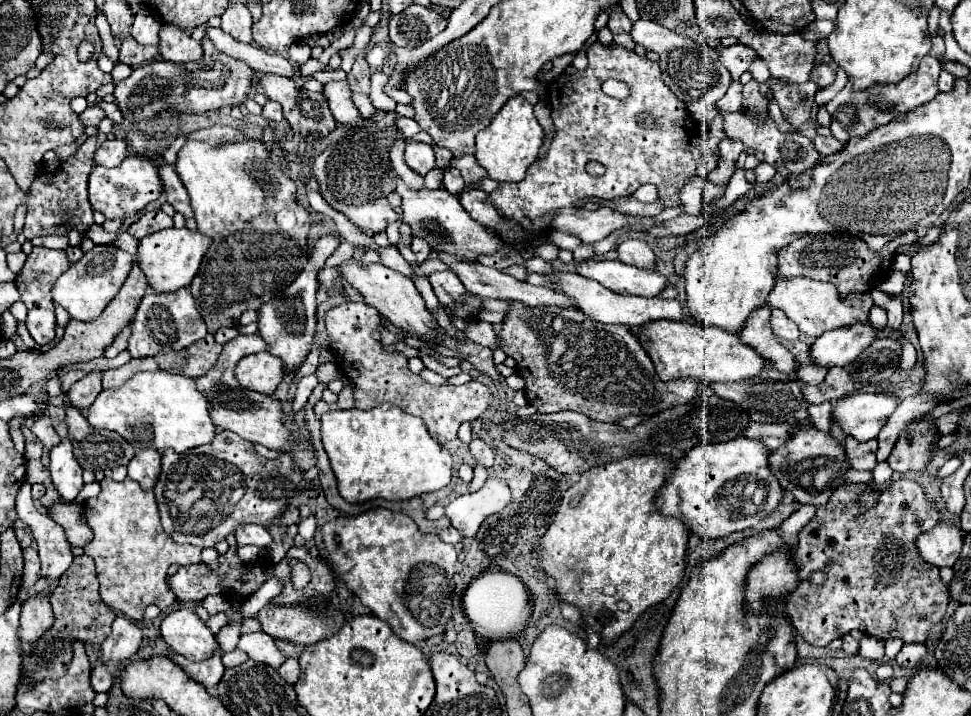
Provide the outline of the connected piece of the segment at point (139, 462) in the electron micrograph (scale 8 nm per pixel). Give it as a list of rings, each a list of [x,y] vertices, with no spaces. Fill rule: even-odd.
[[[140,450],[128,464],[128,476],[136,480],[142,490],[152,490],[154,484],[158,482],[162,462],[160,462],[160,452],[156,450]]]

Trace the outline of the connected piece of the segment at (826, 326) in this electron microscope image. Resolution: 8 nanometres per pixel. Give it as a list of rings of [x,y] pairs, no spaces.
[[[792,278],[792,280],[778,280],[774,290],[768,296],[768,304],[772,308],[780,308],[786,312],[790,320],[794,320],[800,328],[800,332],[818,338],[828,330],[834,328],[844,328],[852,324],[862,324],[868,322],[868,312],[874,306],[874,300],[870,292],[864,294],[852,294],[842,298],[834,284],[828,282],[816,282],[810,278]]]

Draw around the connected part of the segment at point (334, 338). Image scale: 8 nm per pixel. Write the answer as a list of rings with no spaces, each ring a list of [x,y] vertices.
[[[346,302],[340,304],[332,310],[326,312],[326,330],[330,336],[330,346],[340,354],[342,358],[342,370],[346,374],[346,378],[352,380],[354,386],[354,400],[356,400],[356,408],[360,410],[370,410],[380,406],[382,402],[390,402],[398,408],[402,408],[408,414],[420,416],[426,424],[426,430],[430,432],[430,436],[436,440],[454,440],[458,434],[458,428],[462,422],[472,422],[476,420],[492,402],[492,392],[482,384],[482,382],[466,382],[462,386],[450,386],[450,384],[442,384],[442,386],[430,386],[428,382],[424,382],[420,376],[412,374],[408,368],[408,358],[402,352],[384,352],[380,348],[380,342],[376,342],[372,338],[372,332],[378,332],[380,328],[380,314],[376,308],[364,304],[364,302]]]

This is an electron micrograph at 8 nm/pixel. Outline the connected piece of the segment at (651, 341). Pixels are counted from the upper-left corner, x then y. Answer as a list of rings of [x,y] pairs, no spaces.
[[[654,320],[650,324],[641,325],[640,328],[638,340],[652,358],[655,370],[664,382],[678,378],[740,382],[760,374],[762,368],[768,366],[768,362],[756,350],[742,344],[736,334],[728,334],[720,328],[672,320]]]

